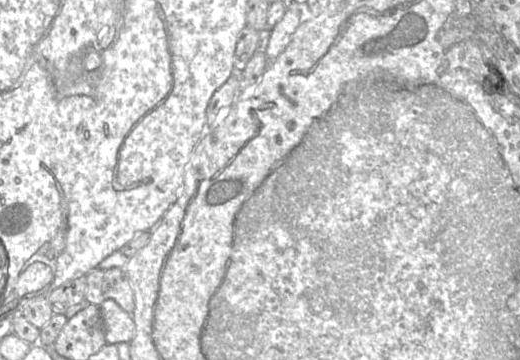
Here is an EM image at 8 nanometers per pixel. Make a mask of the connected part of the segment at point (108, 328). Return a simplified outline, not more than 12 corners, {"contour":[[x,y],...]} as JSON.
{"contour":[[110,299],[99,309],[106,343],[130,343],[132,315]]}

